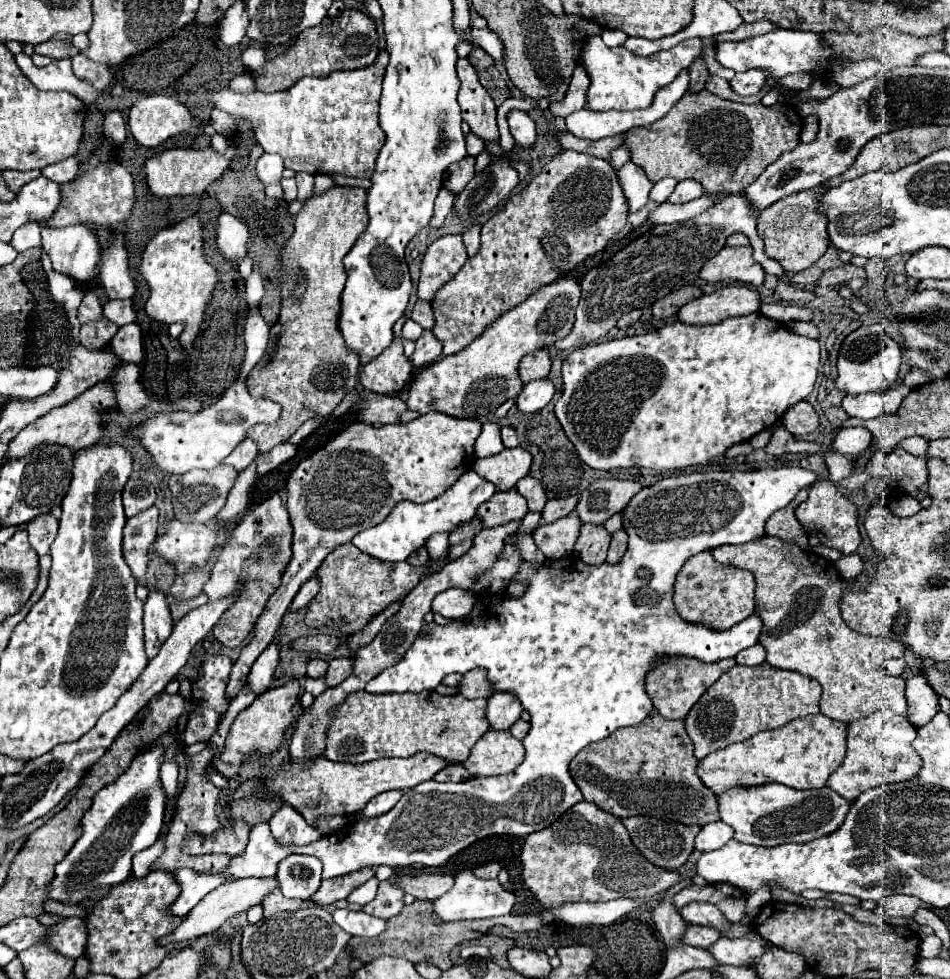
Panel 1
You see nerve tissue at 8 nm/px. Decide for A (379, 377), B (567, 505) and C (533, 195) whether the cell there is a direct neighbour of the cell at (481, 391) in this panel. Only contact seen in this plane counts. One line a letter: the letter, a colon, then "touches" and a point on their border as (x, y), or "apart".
A: touches (410, 379)
B: apart
C: touches (501, 313)

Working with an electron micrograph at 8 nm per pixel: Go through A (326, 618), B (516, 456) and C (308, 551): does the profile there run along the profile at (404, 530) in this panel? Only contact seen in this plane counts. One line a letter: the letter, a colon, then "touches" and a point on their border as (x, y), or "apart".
A: touches (375, 555)
B: touches (484, 478)
C: touches (409, 502)

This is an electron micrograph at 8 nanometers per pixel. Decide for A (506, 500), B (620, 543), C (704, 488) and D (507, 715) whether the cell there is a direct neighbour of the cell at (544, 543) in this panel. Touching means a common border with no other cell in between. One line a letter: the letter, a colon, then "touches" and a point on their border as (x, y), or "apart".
A: apart
B: apart
C: touches (560, 558)
D: apart

